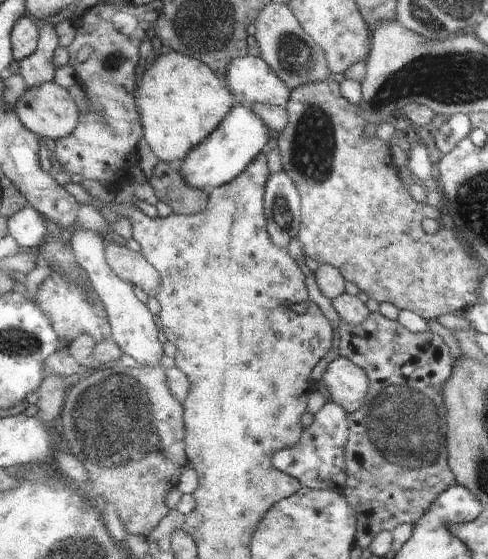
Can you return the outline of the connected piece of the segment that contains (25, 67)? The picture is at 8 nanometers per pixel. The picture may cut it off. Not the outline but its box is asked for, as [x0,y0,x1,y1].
[20,25,57,88]

